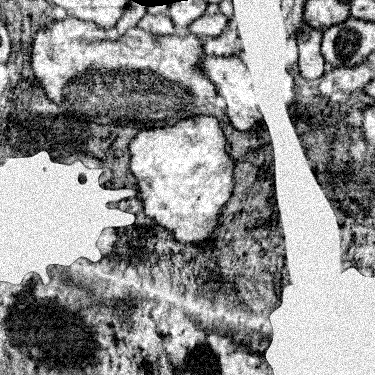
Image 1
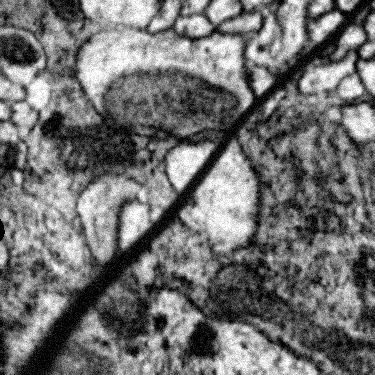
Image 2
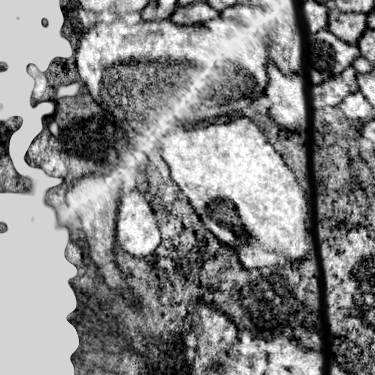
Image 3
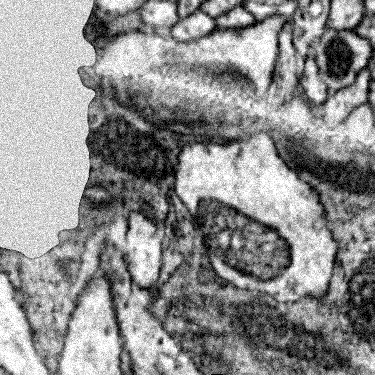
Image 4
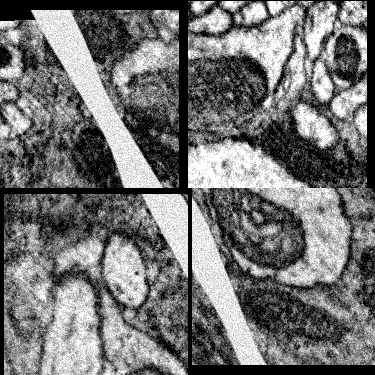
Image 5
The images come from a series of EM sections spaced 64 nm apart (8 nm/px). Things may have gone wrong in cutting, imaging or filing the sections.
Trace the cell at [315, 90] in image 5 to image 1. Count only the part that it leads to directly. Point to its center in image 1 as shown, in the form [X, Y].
[311, 64]

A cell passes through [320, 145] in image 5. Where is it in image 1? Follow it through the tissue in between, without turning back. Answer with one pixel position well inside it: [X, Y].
[247, 99]

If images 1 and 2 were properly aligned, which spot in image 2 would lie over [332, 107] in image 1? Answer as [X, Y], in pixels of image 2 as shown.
[307, 98]

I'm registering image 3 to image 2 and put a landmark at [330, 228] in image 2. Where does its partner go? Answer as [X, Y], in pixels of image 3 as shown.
[344, 240]

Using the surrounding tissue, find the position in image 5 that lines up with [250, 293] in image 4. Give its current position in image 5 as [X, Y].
[259, 275]

